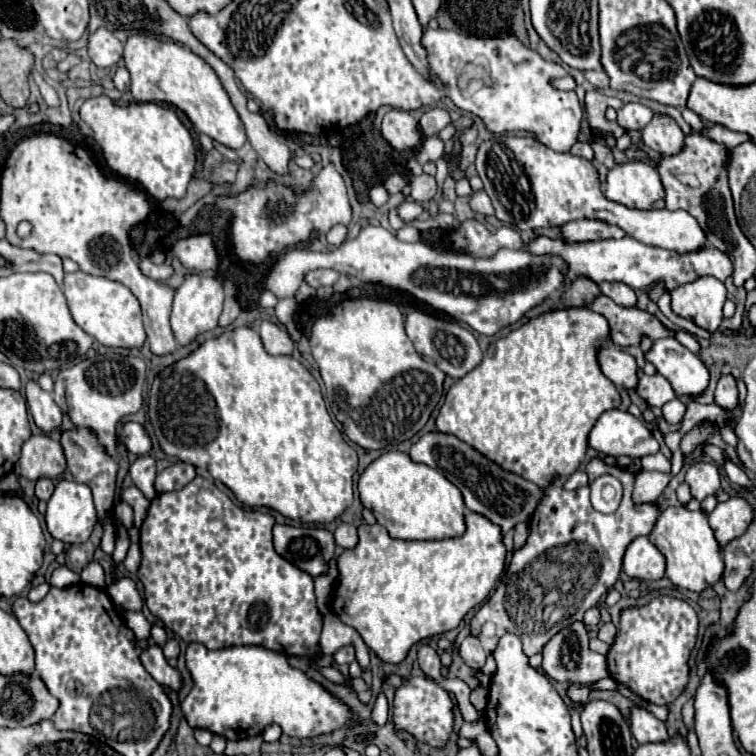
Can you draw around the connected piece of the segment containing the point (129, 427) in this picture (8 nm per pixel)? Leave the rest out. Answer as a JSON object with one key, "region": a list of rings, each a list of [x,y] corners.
{"region":[[[127,421],[121,429],[121,437],[123,437],[125,447],[135,455],[145,455],[151,449],[151,439],[147,437],[145,429],[139,423]]]}

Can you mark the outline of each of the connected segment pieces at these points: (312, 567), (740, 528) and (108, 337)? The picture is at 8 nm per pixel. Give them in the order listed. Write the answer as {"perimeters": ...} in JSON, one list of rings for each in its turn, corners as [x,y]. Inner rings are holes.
{"perimeters":[[[[275,525],[273,543],[281,557],[311,577],[325,575],[335,557],[335,537],[327,529]]],[[[735,495],[725,503],[719,503],[715,507],[715,511],[709,515],[709,525],[719,541],[719,545],[727,545],[733,537],[739,537],[741,533],[745,533],[747,525],[753,521],[755,517],[755,509],[753,505],[741,497]]],[[[83,271],[67,273],[63,293],[75,323],[95,337],[105,347],[141,347],[145,343],[145,329],[141,323],[141,307],[137,297],[123,285],[105,277],[95,277]]]]}

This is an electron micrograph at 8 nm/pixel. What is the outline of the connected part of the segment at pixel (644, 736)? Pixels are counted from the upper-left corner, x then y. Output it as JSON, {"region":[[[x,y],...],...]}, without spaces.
{"region":[[[629,709],[629,725],[631,725],[631,733],[639,743],[655,743],[655,741],[667,741],[667,729],[665,723],[659,721],[657,717],[653,717],[649,711],[645,709]]]}

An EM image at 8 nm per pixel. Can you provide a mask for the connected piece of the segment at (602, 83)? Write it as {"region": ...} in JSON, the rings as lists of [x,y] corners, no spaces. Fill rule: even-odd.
{"region":[[[585,71],[585,79],[593,87],[607,87],[609,85],[609,77],[603,71]]]}

